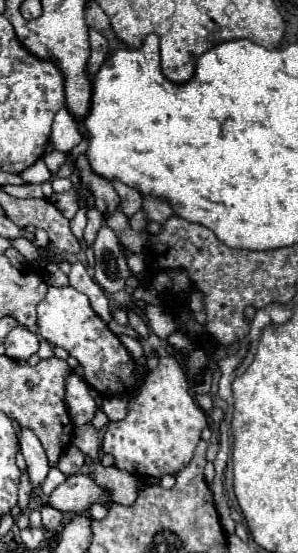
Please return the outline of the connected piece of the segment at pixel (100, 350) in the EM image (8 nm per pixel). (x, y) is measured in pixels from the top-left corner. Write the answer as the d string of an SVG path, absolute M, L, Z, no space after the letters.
M48 287L46 297L38 303L38 331L48 343L62 347L76 357L86 371L88 385L92 385L102 397L126 393L136 385L134 361L128 349L92 311L88 297L74 287Z

